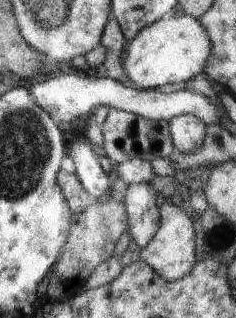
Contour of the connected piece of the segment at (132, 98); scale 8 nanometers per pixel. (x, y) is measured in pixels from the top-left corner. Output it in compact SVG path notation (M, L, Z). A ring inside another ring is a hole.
M80 72L76 74L62 73L60 76L48 78L44 82L32 84L32 88L29 91L34 97L36 104L42 110L45 110L57 124L70 122L70 120L80 118L80 116L88 116L100 105L122 109L153 121L171 121L172 118L180 115L194 115L205 125L219 124L217 109L201 93L193 93L184 88L168 94L159 92L156 89L133 89L105 76L103 73L85 75Z

